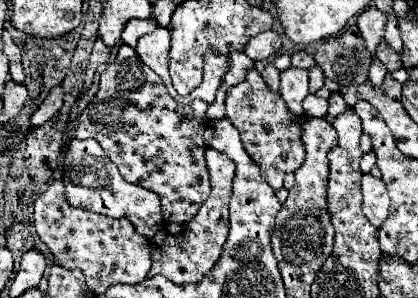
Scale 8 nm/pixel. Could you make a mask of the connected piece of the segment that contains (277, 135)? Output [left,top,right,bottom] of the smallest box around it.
[226,68,306,190]

